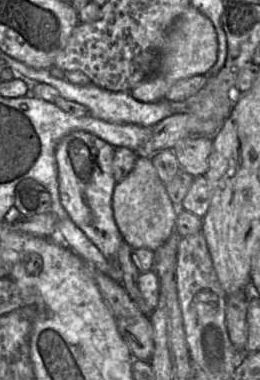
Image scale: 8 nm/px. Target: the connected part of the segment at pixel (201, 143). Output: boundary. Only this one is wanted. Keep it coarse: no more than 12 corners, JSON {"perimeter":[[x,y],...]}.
{"perimeter":[[186,137],[173,151],[197,177],[208,170],[213,137]]}

